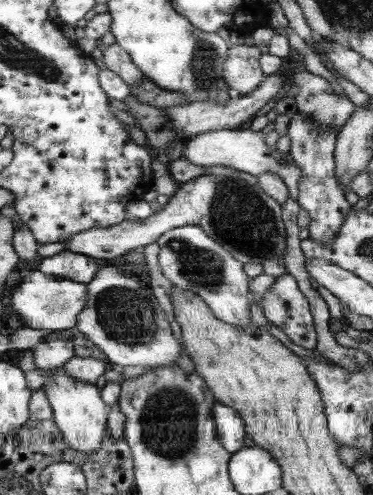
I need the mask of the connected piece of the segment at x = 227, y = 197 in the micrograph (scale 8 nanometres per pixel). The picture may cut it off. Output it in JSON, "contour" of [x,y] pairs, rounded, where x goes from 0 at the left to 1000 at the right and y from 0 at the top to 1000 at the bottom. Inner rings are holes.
{"contour":[[[566,333],[552,341],[555,352],[483,372],[475,388],[399,442],[217,467],[172,485],[177,503],[239,515],[273,531],[357,503],[397,501],[453,463],[534,457],[649,531],[684,533],[721,523],[756,529],[769,481],[756,414],[705,382],[694,362],[676,352],[592,333]]]}

